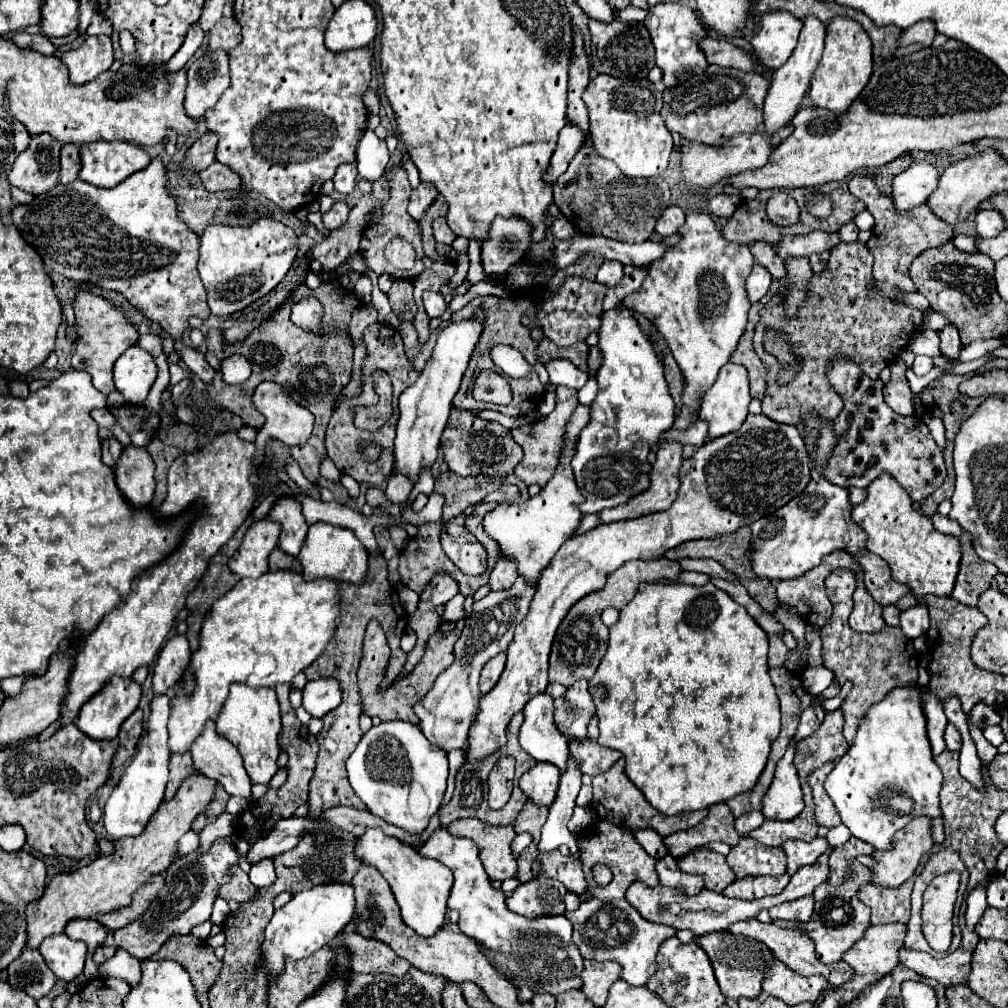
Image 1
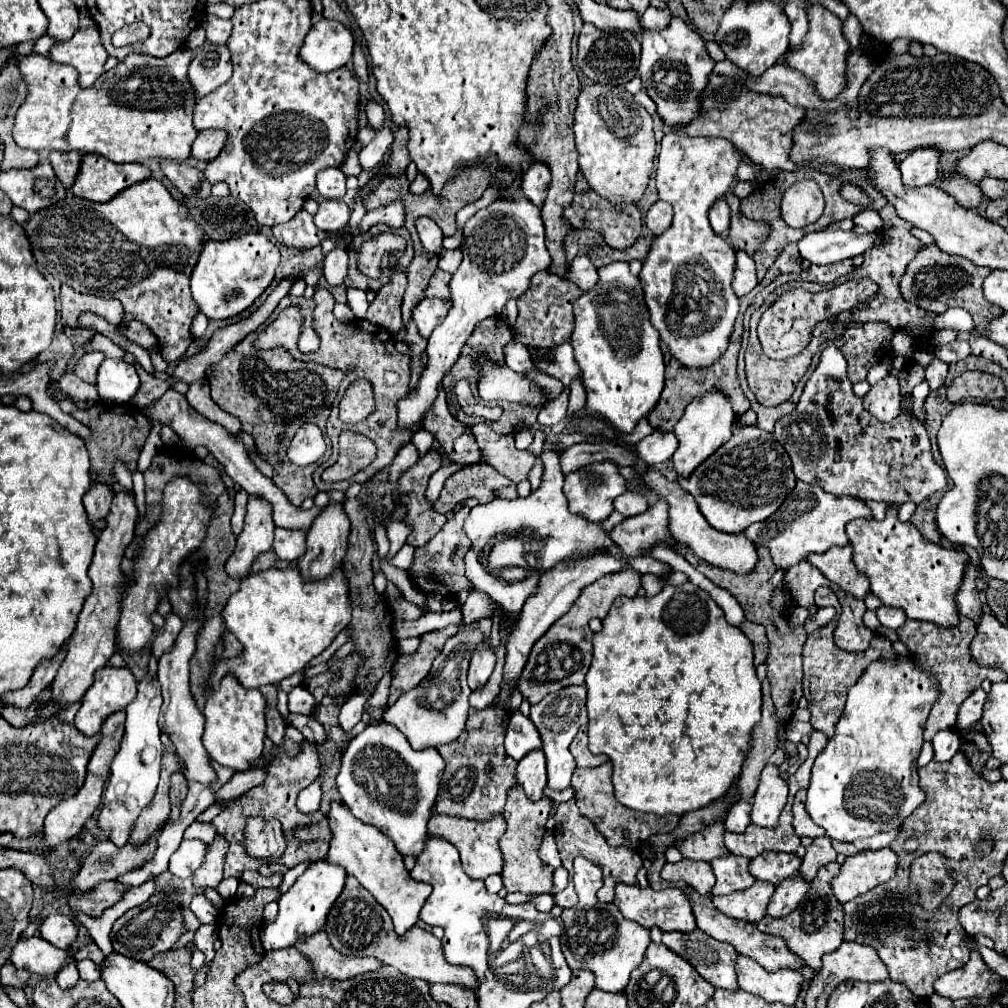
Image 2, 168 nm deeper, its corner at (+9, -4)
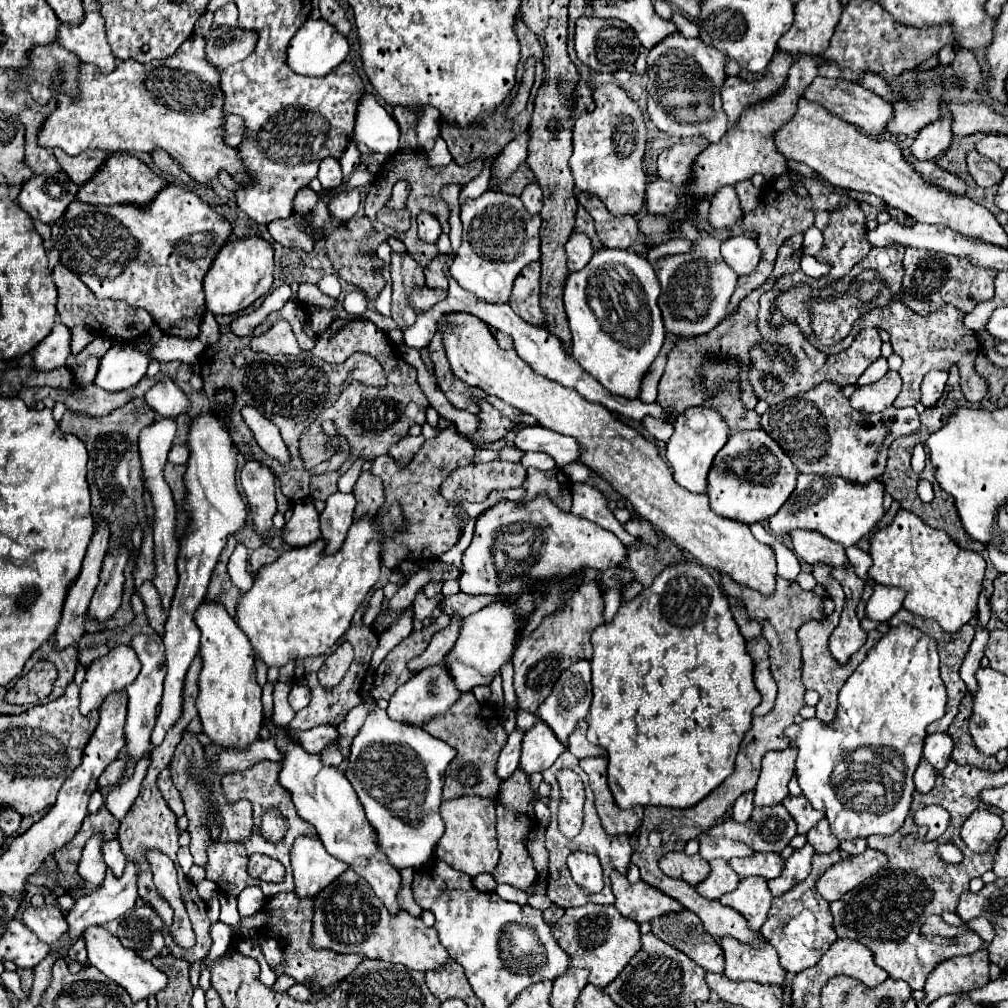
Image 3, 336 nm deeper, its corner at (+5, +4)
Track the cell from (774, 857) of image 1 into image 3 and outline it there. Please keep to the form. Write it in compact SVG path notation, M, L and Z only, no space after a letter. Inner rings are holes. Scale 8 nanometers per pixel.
M711 860L711 872L705 882L699 882L695 890L707 900L719 900L725 892L733 892L737 888L739 876L731 870L725 860Z

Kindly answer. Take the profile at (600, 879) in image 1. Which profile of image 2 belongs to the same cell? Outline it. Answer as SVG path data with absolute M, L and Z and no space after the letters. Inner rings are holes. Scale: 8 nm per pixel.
M575 858L573 874L575 892L579 902L571 910L563 910L563 934L561 950L567 958L569 968L585 968L595 974L595 988L605 992L623 992L629 984L631 972L641 964L647 946L651 944L649 930L623 918L613 902L603 904L597 900L597 890L603 886L601 870L585 858Z

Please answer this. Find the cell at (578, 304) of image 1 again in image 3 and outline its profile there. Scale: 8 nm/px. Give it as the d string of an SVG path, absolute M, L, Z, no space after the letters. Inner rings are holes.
M531 262L521 270L517 282L513 282L513 294L509 298L509 306L515 314L519 314L525 322L543 326L543 310L539 306L539 262Z

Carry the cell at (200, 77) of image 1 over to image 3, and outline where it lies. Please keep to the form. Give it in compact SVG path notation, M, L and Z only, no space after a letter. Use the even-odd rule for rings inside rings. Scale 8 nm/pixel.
M217 26L207 36L207 58L219 70L245 60L257 44L253 30L241 30L239 26Z

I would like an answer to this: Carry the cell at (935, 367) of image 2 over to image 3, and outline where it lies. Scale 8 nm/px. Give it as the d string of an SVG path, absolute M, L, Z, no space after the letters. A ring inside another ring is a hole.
M941 370L929 372L921 382L921 404L925 408L935 406L939 402L939 398L943 396L945 384L947 384L947 374L945 372L941 372Z

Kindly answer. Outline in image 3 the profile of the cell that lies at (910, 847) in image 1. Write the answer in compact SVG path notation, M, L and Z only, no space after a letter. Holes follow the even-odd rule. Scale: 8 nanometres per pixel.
M867 848L859 856L849 856L845 860L839 860L827 872L815 882L817 892L827 900L839 900L845 892L859 886L869 876L877 874L885 866L885 854Z

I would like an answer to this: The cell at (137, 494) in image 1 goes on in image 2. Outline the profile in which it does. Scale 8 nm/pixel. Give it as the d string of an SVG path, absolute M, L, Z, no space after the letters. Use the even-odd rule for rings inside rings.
M123 488L115 492L113 506L105 518L105 526L101 528L93 564L89 566L89 578L93 582L93 592L85 598L83 608L77 616L77 624L69 640L65 642L65 662L61 662L57 678L53 680L51 688L51 702L61 704L61 708L69 708L69 704L75 704L81 700L85 690L93 684L93 676L99 668L107 666L109 658L115 654L115 626L117 626L117 612L119 612L119 586L123 572L119 570L121 558L125 548L133 540L135 520L139 518L139 510L135 504L135 496Z

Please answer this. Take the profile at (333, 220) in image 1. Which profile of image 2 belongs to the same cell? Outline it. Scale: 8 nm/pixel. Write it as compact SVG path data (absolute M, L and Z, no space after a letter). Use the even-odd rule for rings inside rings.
M325 200L319 204L319 212L315 214L315 226L325 232L341 230L349 220L349 206L341 200Z

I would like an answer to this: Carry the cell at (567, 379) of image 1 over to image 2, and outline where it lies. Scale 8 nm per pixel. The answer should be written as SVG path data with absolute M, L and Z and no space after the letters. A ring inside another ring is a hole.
M509 342L505 346L505 364L515 370L515 372L521 372L521 374L531 374L531 372L537 372L537 366L533 366L533 360L531 360L531 354L525 346L521 346L519 342Z

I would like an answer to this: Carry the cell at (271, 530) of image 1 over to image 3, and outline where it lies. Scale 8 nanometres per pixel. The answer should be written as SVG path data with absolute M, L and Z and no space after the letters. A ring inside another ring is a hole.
M247 462L241 470L241 484L257 534L267 534L273 526L271 518L277 512L273 470L263 462Z

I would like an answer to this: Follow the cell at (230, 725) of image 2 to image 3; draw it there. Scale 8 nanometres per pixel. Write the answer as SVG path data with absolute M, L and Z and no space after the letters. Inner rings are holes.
M205 598L197 608L195 622L201 630L199 656L203 660L195 706L199 710L203 732L219 746L245 748L259 736L263 724L261 686L255 680L251 642L219 602Z

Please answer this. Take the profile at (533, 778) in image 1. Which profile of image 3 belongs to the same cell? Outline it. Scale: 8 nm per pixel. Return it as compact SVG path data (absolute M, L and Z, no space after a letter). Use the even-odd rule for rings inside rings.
M541 720L535 722L531 730L523 736L521 746L521 770L527 774L543 772L551 768L551 764L557 760L557 756L565 752L565 746L553 738L553 730L545 726Z

